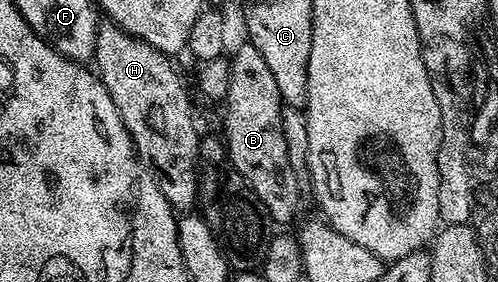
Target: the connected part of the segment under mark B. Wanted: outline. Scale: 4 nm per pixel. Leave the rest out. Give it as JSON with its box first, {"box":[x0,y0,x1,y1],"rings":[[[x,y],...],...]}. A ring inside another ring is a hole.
{"box":[222,43,302,227],"rings":[[[251,43],[243,44],[230,57],[230,91],[223,106],[222,137],[226,142],[226,156],[231,168],[242,175],[242,179],[246,179],[246,183],[258,195],[272,222],[280,227],[288,227],[300,209],[302,188],[295,178],[294,168],[290,165],[287,154],[286,138],[283,134],[285,104],[280,99],[278,83],[274,83],[270,66],[263,61],[262,55]]]}

